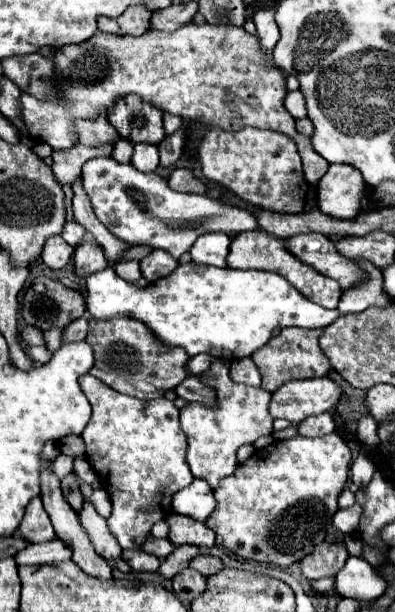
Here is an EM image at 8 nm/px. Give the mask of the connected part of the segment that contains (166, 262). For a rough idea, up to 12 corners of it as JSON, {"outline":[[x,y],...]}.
{"outline":[[152,251],[140,261],[142,277],[152,283],[180,263],[166,251]]}

